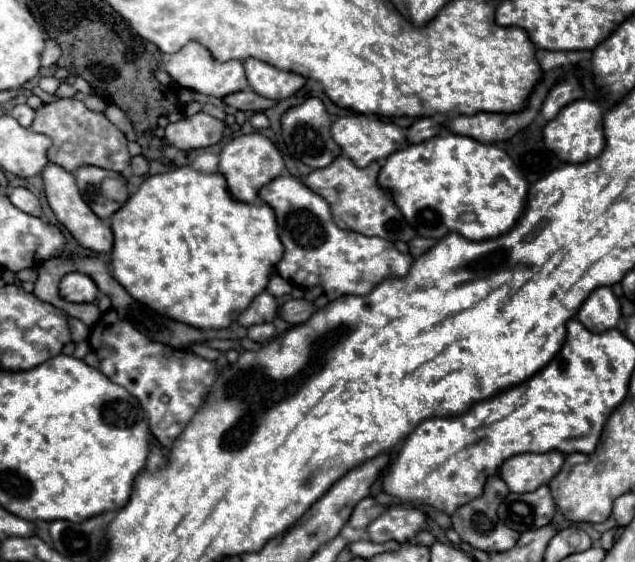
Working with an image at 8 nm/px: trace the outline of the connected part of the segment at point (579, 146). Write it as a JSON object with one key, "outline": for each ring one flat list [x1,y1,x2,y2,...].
{"outline":[[577,99,565,105,561,113,545,125,543,141,565,163,581,163,589,161,589,157,597,157,597,153,601,153,601,149,605,147,601,107,589,99]]}

